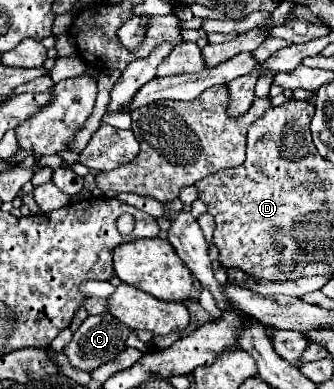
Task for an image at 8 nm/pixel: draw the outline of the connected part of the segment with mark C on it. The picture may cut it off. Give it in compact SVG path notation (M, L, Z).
M106 315L86 317L62 353L68 357L72 367L92 373L96 367L112 361L120 351L124 351L128 333L130 329L112 315L108 315L108 319Z

